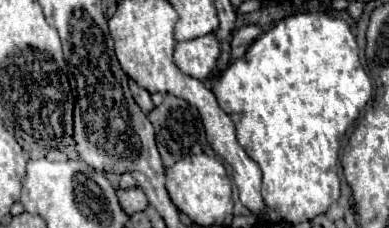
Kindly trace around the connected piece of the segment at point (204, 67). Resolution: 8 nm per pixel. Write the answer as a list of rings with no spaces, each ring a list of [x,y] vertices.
[[[213,34],[195,38],[195,40],[187,40],[187,42],[177,42],[173,58],[181,72],[197,80],[203,80],[211,74],[211,70],[217,64],[219,42]]]

